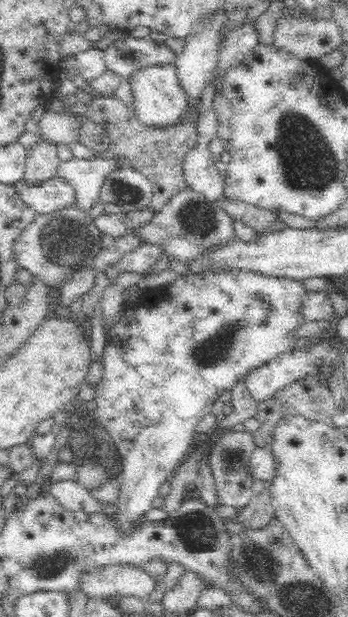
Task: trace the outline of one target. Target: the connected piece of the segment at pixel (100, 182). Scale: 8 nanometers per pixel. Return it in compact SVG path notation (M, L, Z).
M95 154L89 159L74 158L72 161L59 163L57 173L66 176L76 186L78 208L88 213L100 198L106 179L116 171L132 167L132 161L133 158L128 156L106 157Z

